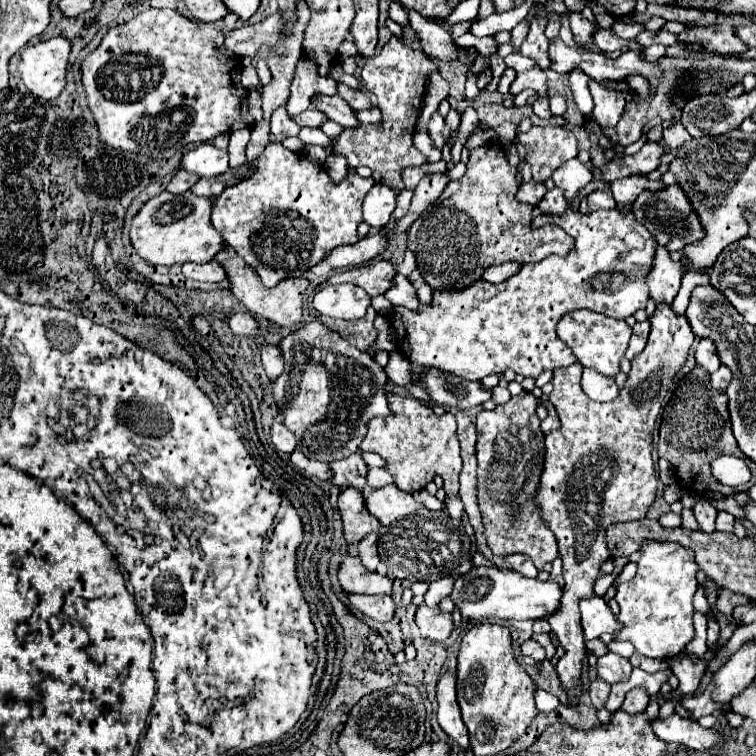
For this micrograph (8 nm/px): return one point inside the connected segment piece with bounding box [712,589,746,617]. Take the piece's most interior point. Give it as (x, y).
(727, 601)

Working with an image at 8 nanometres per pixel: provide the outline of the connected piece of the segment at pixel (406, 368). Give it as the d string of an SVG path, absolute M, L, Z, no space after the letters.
M390 351L390 361L386 365L386 375L388 375L388 379L392 379L400 387L412 383L410 361L400 351Z

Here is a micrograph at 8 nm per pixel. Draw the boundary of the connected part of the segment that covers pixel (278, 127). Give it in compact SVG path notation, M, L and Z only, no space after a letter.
M284 107L276 109L276 113L272 115L270 141L272 141L272 143L280 143L280 141L284 141L286 137L298 135L298 133L300 133L300 127L286 115L286 109L284 109Z

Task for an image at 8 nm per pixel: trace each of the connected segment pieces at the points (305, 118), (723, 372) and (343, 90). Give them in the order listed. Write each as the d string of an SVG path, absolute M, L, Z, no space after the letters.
M306 109L304 113L296 115L294 121L296 121L300 127L316 127L316 129L320 129L322 123L328 121L328 117L326 117L322 111L318 111L318 109Z
M720 365L720 369L716 373L712 373L712 387L724 391L728 387L730 379L732 379L732 371L726 365Z
M338 83L338 95L354 109L354 111L362 111L362 109L372 109L372 103L368 99L368 95L364 91L356 91L356 89L350 89L342 83Z

